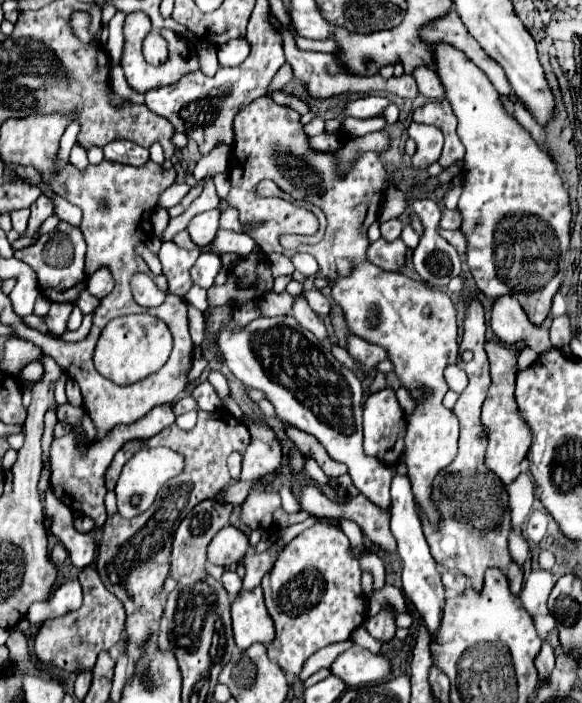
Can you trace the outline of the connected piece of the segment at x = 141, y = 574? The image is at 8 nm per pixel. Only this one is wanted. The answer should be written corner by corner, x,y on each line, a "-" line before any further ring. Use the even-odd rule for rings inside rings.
199,411
199,419
197,419
197,425
189,431
185,429
179,429
179,427
167,427
163,429
161,433
157,433
155,437
147,439
145,443
147,447
171,447
173,451
179,451
185,455
185,473
169,479
169,483
163,485
161,493
157,495
153,507
135,517
135,519
123,519
119,515
113,515
111,519
105,521
103,525
103,537
99,541
99,555
97,555
97,571
101,575
101,581
103,585
115,593
125,611
127,611
127,623
125,623
125,631
127,631
127,637
131,641
135,641
137,645
145,643
147,637
151,637
151,621
159,619
161,617
161,611
163,611
163,605
155,599
155,593
161,589
165,577
169,575
169,553
171,553
171,543
173,543
173,533
181,521
181,517
185,517
185,513
189,513
189,509
193,509
193,505
201,503
203,499
209,499
209,497
215,497
217,493
221,493
229,483
231,483
231,475
227,471
227,457
233,453
233,451
239,451
243,453
245,447
249,445
249,431
245,427
243,421
235,419
233,415
225,413
225,411
213,411
213,413
205,413
205,411

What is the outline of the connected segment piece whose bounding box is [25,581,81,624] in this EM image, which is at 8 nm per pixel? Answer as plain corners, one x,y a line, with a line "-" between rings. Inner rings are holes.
67,581
47,601
32,603
25,618
31,624
43,623
47,619
61,617
79,607
81,607
81,585
79,581

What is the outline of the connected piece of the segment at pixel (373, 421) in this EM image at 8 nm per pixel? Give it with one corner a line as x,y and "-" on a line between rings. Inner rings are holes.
383,389
363,405
363,449
365,453
379,453
385,465
395,467
403,455
405,413
399,407
393,389

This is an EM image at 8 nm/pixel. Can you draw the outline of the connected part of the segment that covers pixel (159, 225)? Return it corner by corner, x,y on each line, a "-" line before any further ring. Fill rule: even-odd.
156,208
151,216
151,223
153,227
153,234
159,239
163,236
163,231
169,223
170,217
167,209

